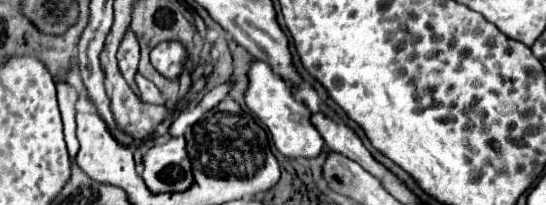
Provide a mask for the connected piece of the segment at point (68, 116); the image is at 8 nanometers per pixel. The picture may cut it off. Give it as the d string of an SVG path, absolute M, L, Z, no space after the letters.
M57 84L57 98L59 98L59 108L61 108L61 116L63 116L63 126L65 126L65 142L67 142L67 148L69 148L69 156L73 158L79 150L79 142L75 138L77 94L73 92L73 88L69 88L65 84Z

